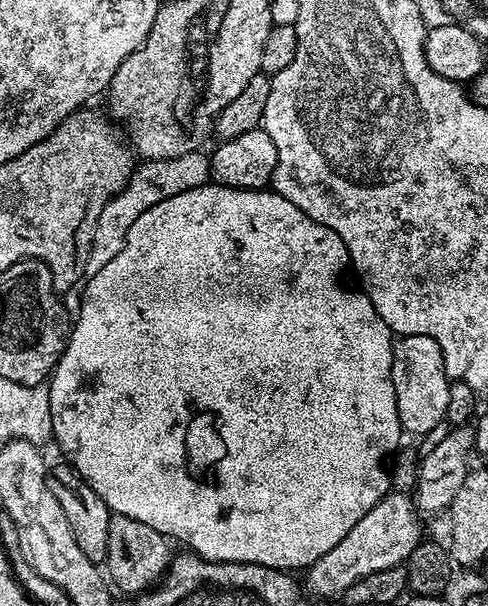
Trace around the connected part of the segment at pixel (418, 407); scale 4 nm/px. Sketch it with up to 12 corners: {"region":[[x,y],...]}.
{"region":[[429,335],[394,340],[391,383],[406,434],[446,420],[450,380]]}

